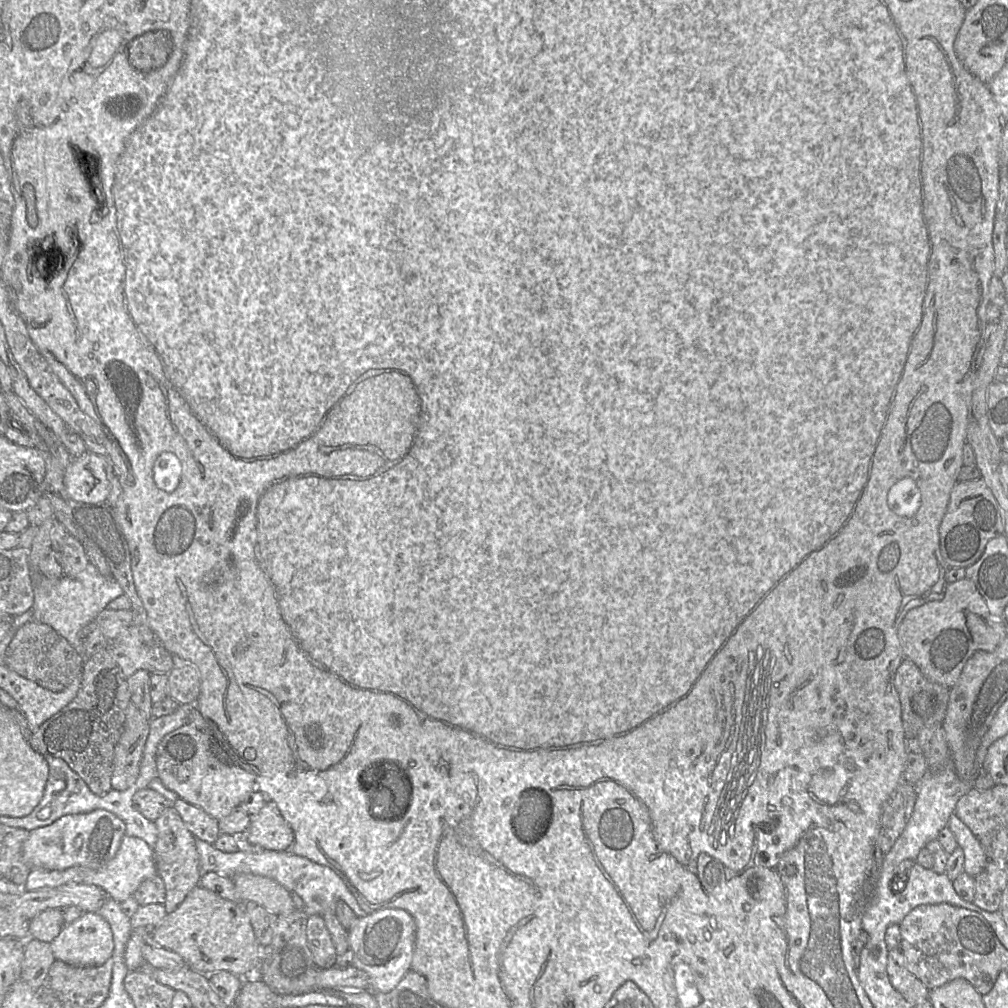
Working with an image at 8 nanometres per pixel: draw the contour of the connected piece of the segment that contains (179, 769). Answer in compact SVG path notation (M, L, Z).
M186 723L160 741L156 765L158 777L168 789L219 821L228 816L257 787L255 775L251 771L237 767L233 762L223 762L212 752L214 741L212 735Z

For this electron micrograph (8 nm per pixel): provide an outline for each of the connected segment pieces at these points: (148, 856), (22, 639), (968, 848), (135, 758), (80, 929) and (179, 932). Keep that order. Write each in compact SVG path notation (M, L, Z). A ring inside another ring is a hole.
M125 835L115 857L99 869L81 866L65 870L47 870L33 868L28 876L27 891L37 891L44 888L54 888L65 884L94 885L102 889L108 897L118 903L132 896L140 884L157 874L154 849L143 839Z
M28 621L21 626L5 652L5 664L10 670L53 692L63 691L75 678L81 676L85 659L52 627L37 621Z
M953 813L947 827L952 831L957 844L964 852L964 870L972 877L985 871L988 857L980 842L971 830Z
M132 702L126 711L124 730L115 747L112 789L124 791L137 780L146 744L150 720Z
M84 912L80 918L65 925L50 945L57 961L82 967L99 967L112 957L114 952L112 930L108 922L97 912Z
M199 884L194 887L182 903L152 929L154 940L163 948L178 954L185 965L205 975L219 971L233 973L242 979L254 976L260 964L262 948L255 937L243 903L226 900Z

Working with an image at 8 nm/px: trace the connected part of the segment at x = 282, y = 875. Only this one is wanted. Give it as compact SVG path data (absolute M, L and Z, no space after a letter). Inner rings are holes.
M195 837L196 849L200 859L202 873L215 872L226 877L237 874L254 874L269 877L282 885L287 891L296 893L304 902L303 913L317 914L321 917L324 913L335 914L335 906L338 900L344 901L357 917L364 917L365 912L357 903L355 897L349 891L344 881L331 868L311 861L310 859L287 851L270 851L262 848L241 847L236 852L223 852Z

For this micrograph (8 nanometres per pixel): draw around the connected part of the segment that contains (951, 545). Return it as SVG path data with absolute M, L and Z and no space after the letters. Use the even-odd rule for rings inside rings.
M982 478L957 481L939 526L940 553L948 568L967 568L983 554L987 542L1004 534L1002 511Z

